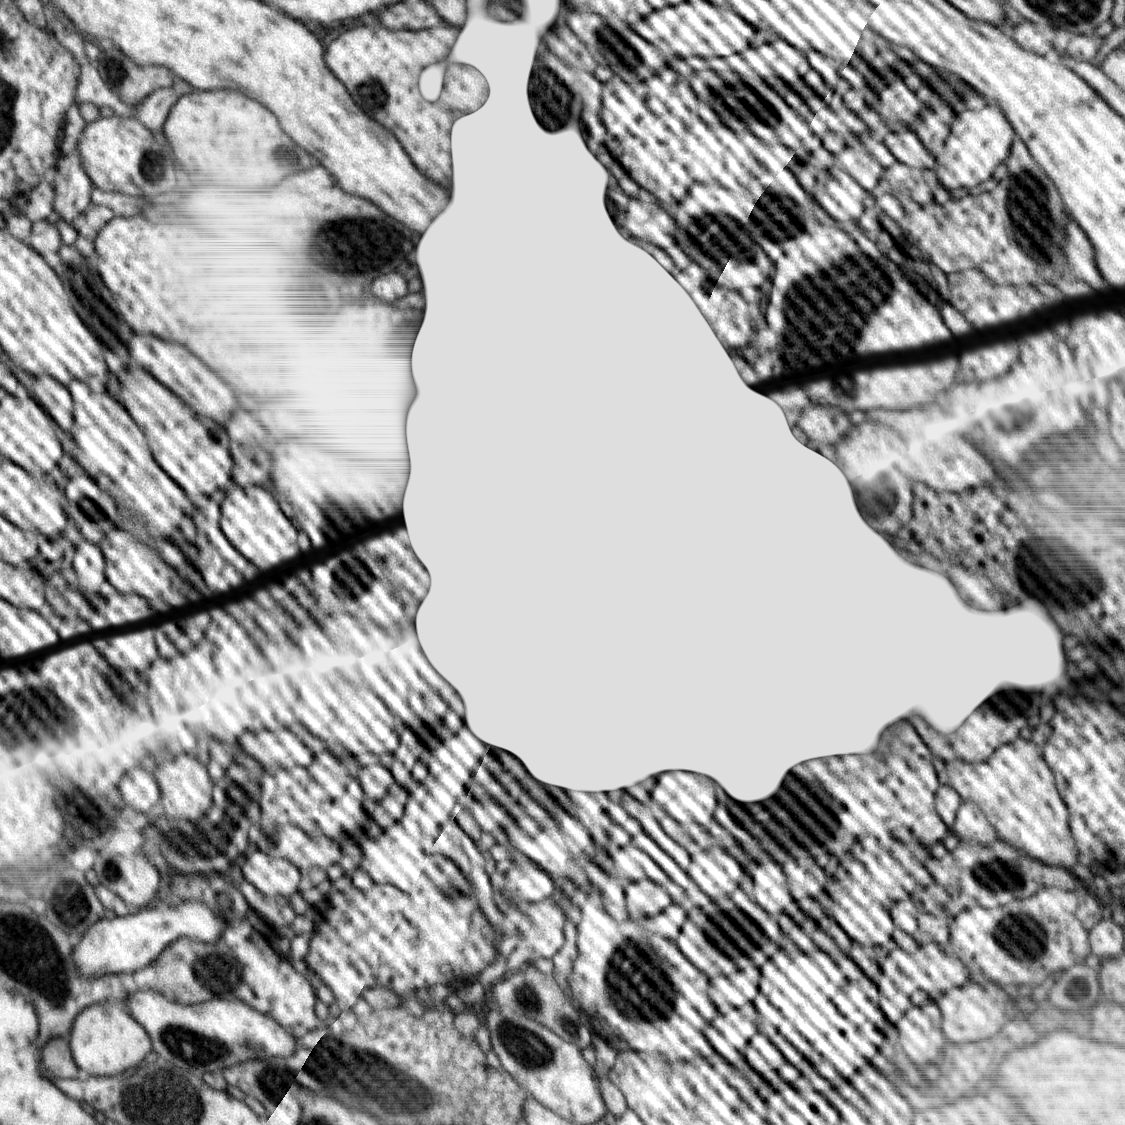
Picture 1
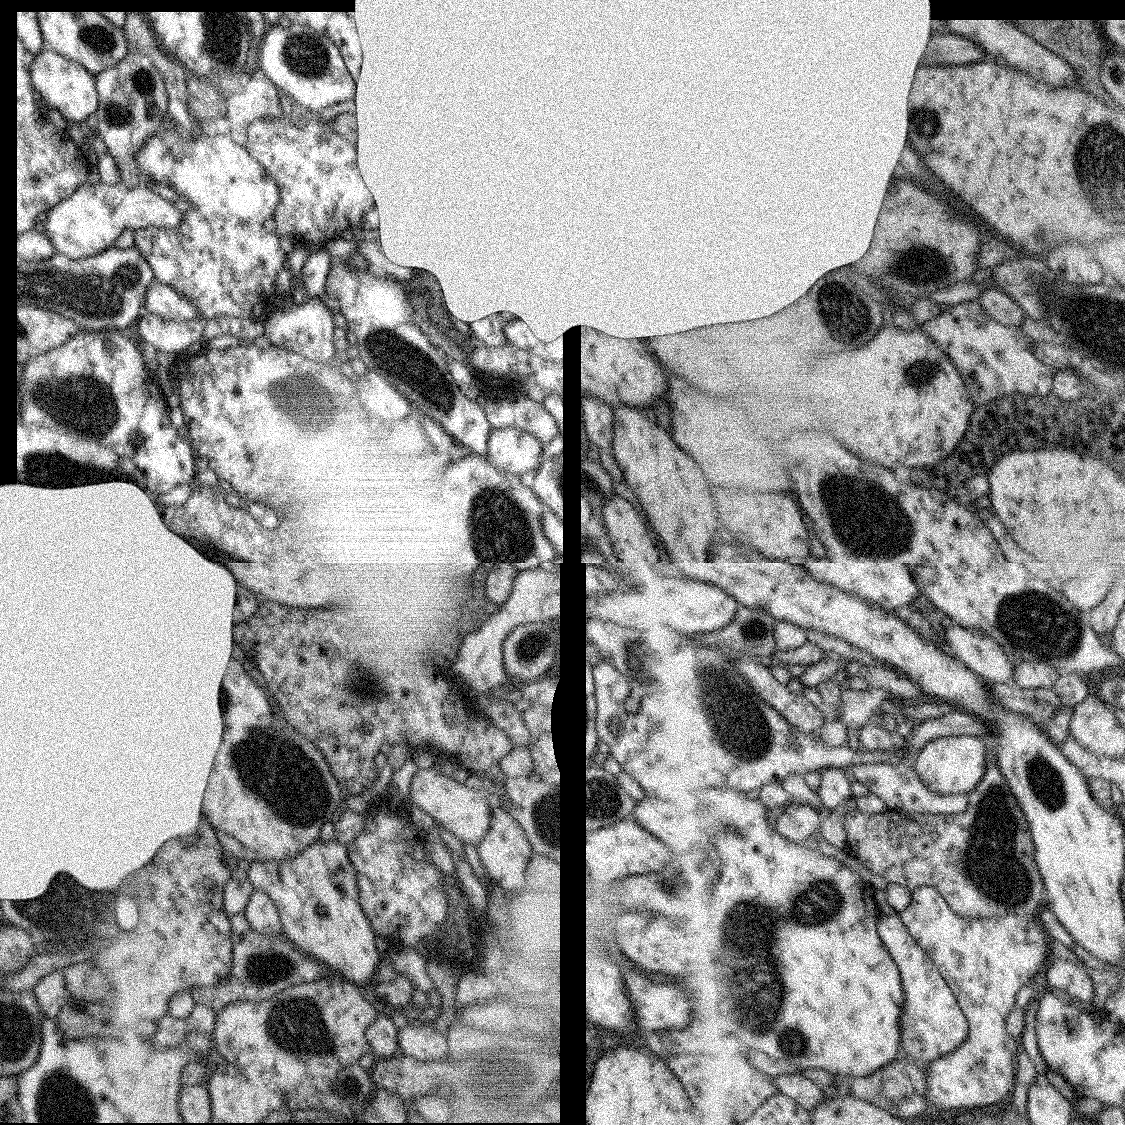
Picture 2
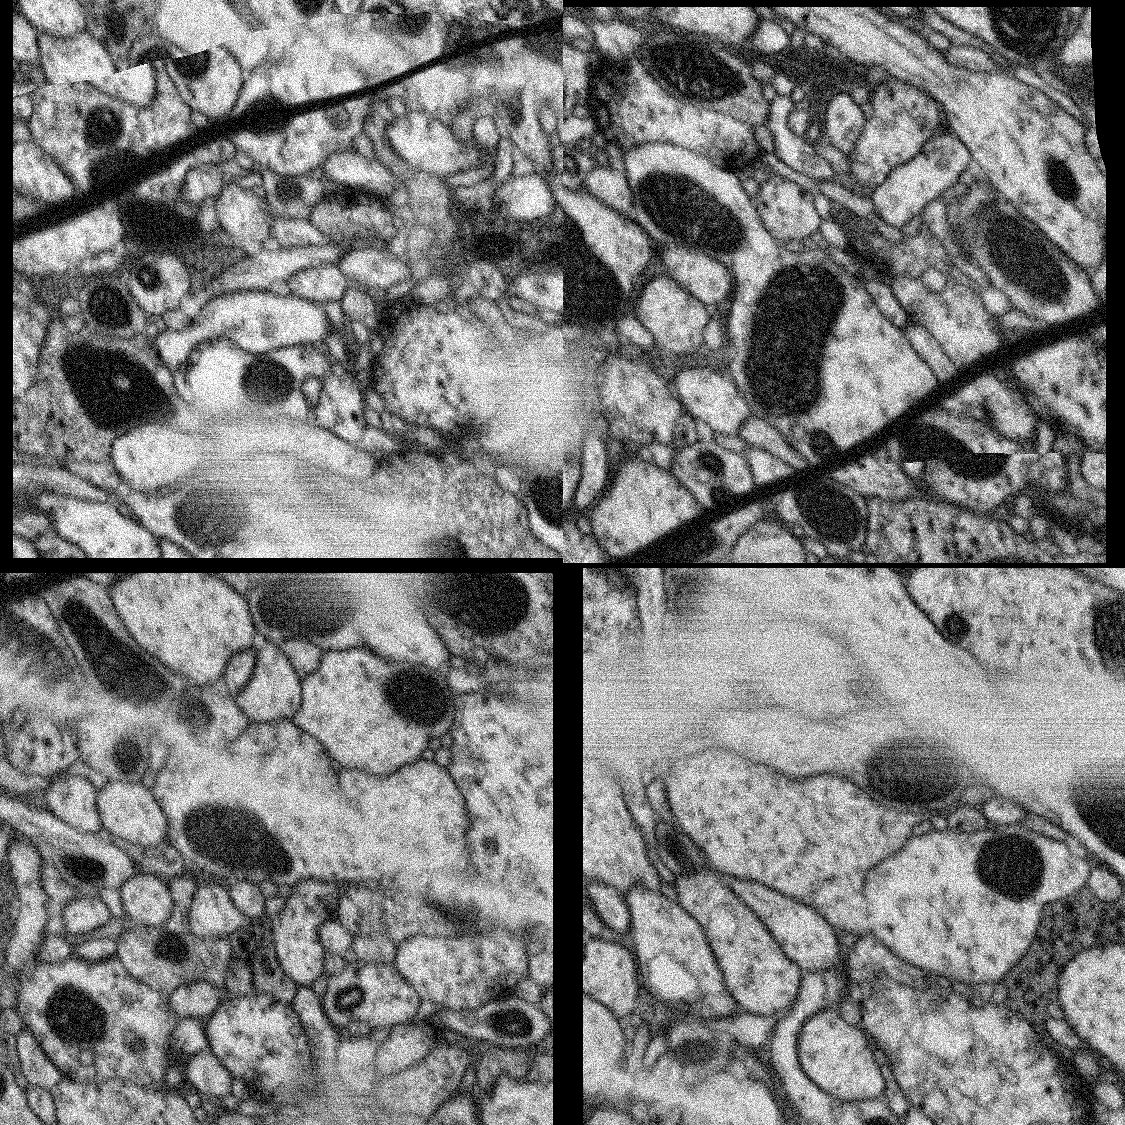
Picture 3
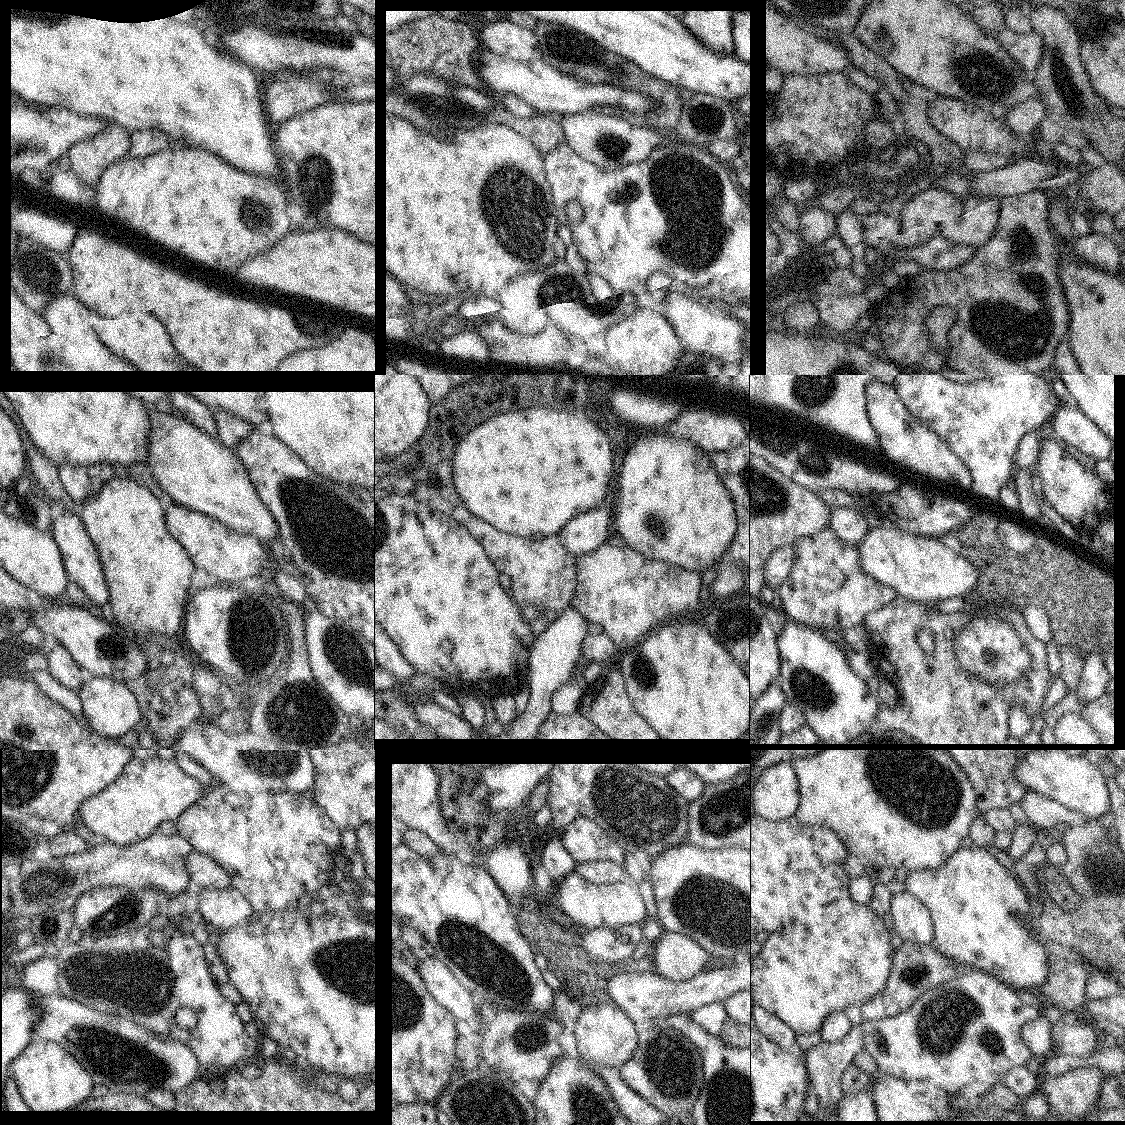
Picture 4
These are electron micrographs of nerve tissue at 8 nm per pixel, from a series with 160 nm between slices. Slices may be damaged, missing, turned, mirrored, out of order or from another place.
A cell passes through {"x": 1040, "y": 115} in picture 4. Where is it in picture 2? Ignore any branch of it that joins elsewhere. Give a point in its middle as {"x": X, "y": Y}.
{"x": 1040, "y": 674}

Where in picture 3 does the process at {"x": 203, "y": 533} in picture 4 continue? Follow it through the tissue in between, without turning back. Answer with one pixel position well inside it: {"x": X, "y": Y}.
{"x": 837, "y": 1057}

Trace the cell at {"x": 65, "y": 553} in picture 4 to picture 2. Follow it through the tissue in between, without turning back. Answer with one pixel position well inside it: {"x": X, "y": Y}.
{"x": 635, "y": 546}

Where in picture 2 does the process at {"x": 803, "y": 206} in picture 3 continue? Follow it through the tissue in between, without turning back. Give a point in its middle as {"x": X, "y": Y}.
{"x": 799, "y": 822}

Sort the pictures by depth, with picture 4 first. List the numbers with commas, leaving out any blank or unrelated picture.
4, 2, 1, 3

